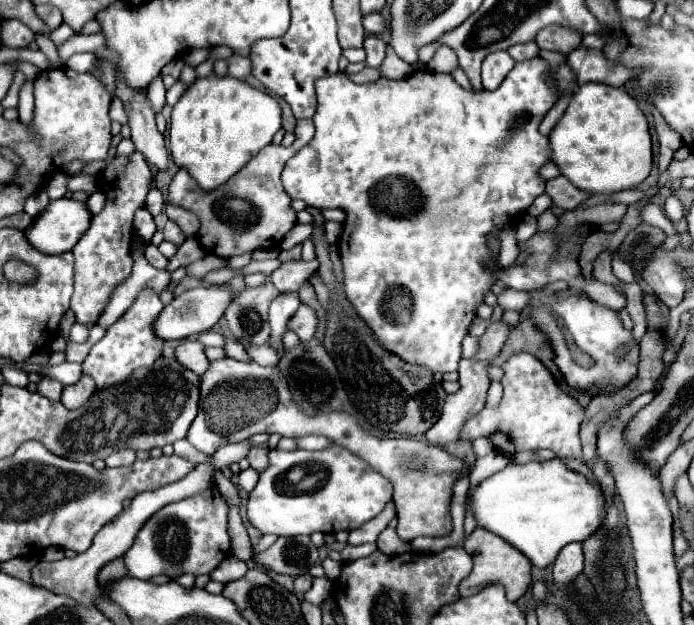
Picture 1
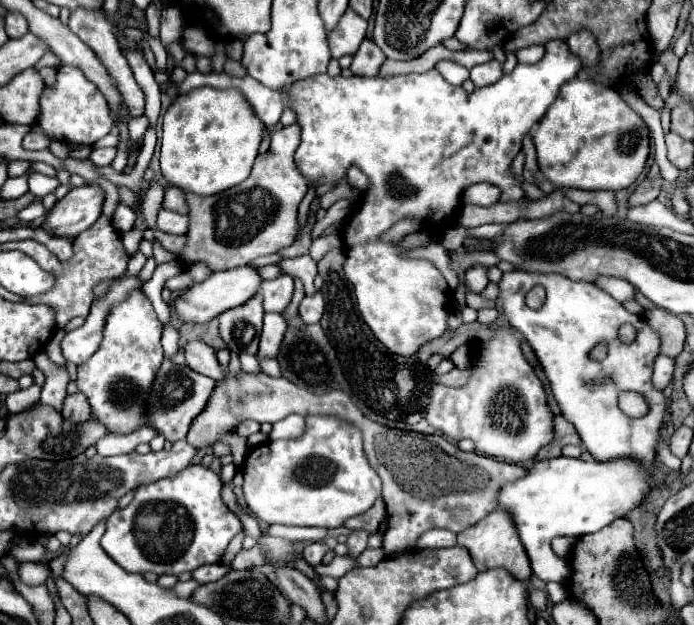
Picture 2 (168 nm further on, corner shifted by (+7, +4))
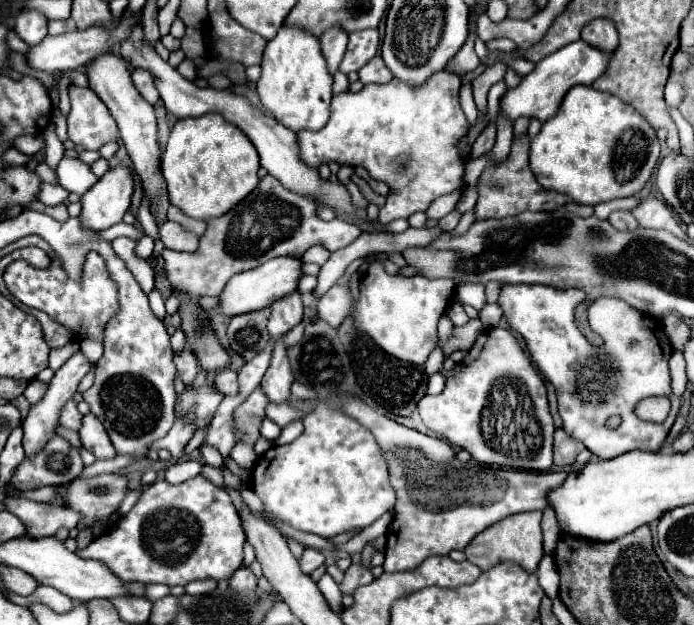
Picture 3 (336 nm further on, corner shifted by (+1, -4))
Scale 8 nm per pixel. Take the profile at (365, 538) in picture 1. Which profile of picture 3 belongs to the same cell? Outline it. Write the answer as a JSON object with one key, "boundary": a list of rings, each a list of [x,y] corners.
{"boundary":[[[353,564],[347,572],[345,572],[345,578],[341,582],[341,592],[343,594],[353,594],[355,588],[363,586],[363,584],[371,584],[373,582],[373,574],[371,570],[367,570],[365,566],[361,564]]]}

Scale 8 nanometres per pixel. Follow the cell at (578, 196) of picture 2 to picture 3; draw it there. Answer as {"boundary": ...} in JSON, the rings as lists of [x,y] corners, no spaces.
{"boundary":[[[617,210],[617,212],[611,214],[609,220],[611,220],[611,224],[615,224],[617,230],[635,230],[635,228],[639,228],[637,220],[631,216],[629,210]]]}

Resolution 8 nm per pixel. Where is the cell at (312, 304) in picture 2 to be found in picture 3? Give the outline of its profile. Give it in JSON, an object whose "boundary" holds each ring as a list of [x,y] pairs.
{"boundary":[[[343,282],[343,284],[335,284],[325,296],[319,298],[317,312],[325,322],[337,328],[349,316],[351,306],[353,306],[353,296],[351,290],[347,288],[347,282]]]}

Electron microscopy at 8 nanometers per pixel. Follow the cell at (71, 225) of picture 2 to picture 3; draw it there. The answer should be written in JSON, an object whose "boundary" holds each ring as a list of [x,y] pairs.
{"boundary":[[[115,166],[107,170],[97,184],[81,198],[81,226],[91,230],[107,230],[123,220],[123,214],[131,206],[133,174],[127,166]]]}

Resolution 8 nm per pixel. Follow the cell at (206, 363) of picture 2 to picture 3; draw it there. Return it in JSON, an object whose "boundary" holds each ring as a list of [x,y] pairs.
{"boundary":[[[231,368],[219,370],[217,376],[215,376],[215,388],[217,388],[223,396],[237,396],[237,394],[239,394],[237,372],[233,372]]]}

